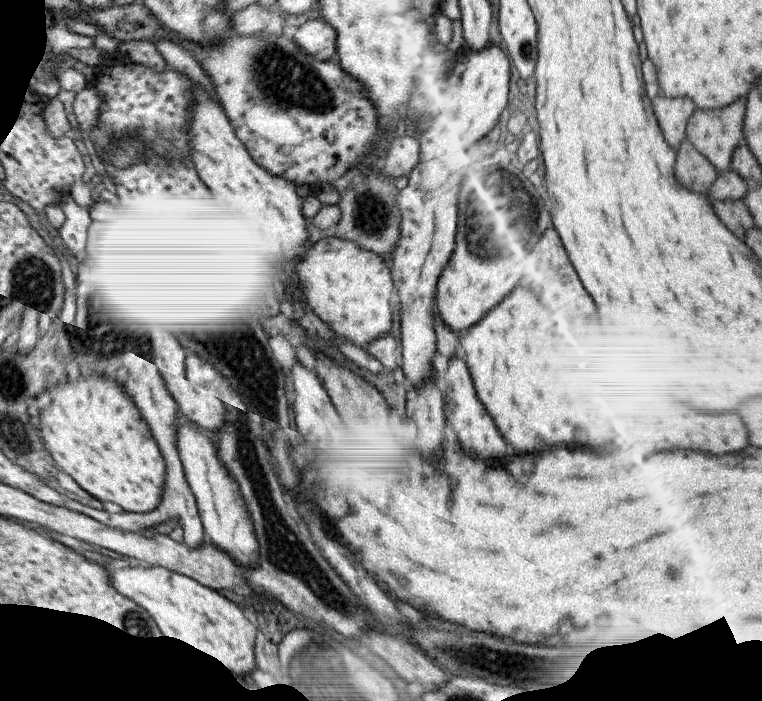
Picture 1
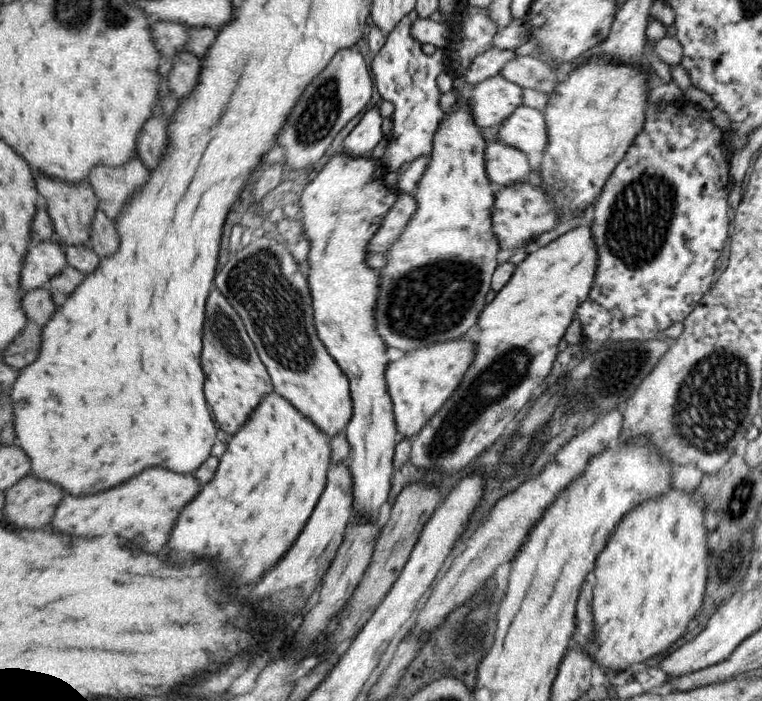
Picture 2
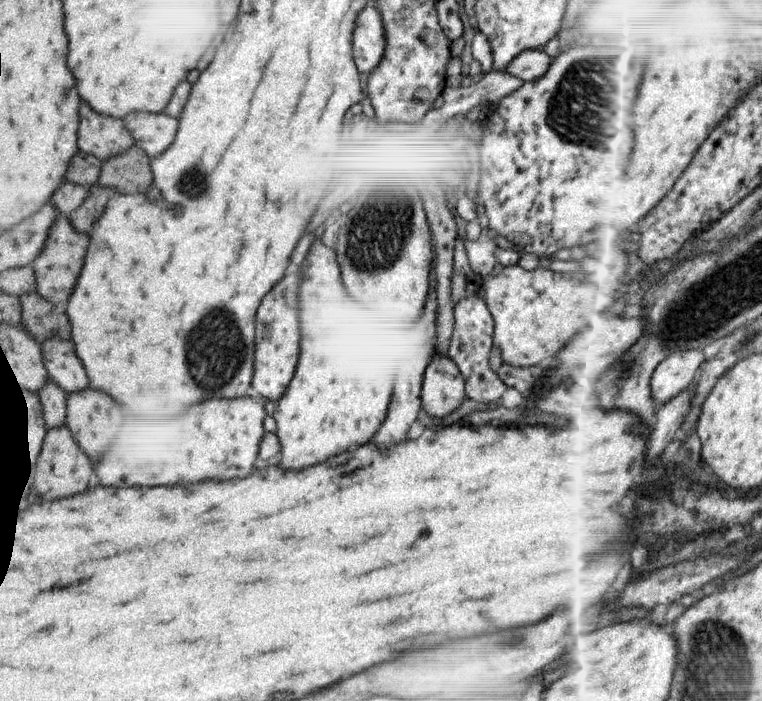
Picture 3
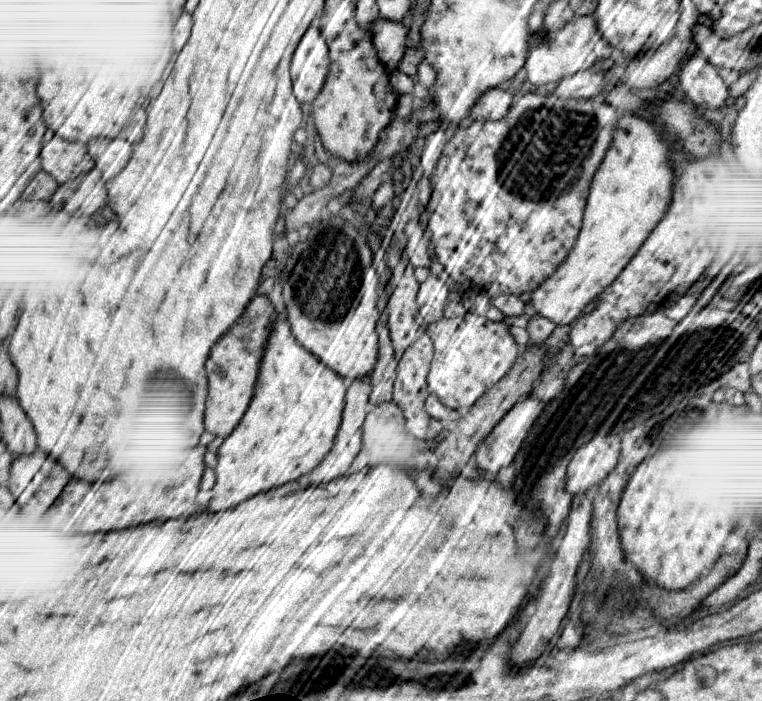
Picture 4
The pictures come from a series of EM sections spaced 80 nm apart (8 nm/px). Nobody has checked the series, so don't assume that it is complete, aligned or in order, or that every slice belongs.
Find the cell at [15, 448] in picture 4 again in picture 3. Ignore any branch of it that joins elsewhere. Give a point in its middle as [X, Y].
[63, 365]

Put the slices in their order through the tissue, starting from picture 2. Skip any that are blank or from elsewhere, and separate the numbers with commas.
2, 1, 4, 3

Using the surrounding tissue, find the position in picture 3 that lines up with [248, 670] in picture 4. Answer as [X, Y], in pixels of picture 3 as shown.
[345, 656]

